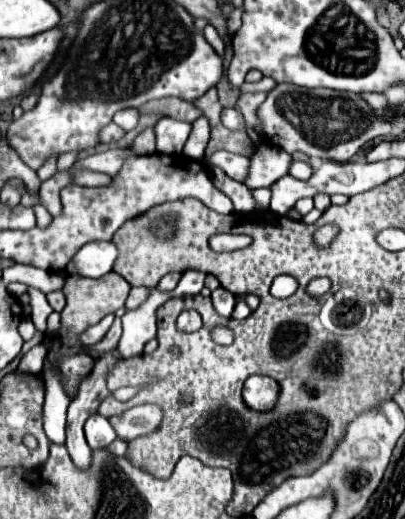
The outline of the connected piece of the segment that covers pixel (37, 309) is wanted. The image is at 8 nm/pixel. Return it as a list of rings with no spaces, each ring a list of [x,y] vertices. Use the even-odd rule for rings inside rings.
[[[27,287],[27,294],[29,294],[29,306],[31,306],[31,320],[37,330],[45,332],[45,322],[47,322],[47,316],[53,312],[53,308],[49,306],[45,294],[38,289]]]

